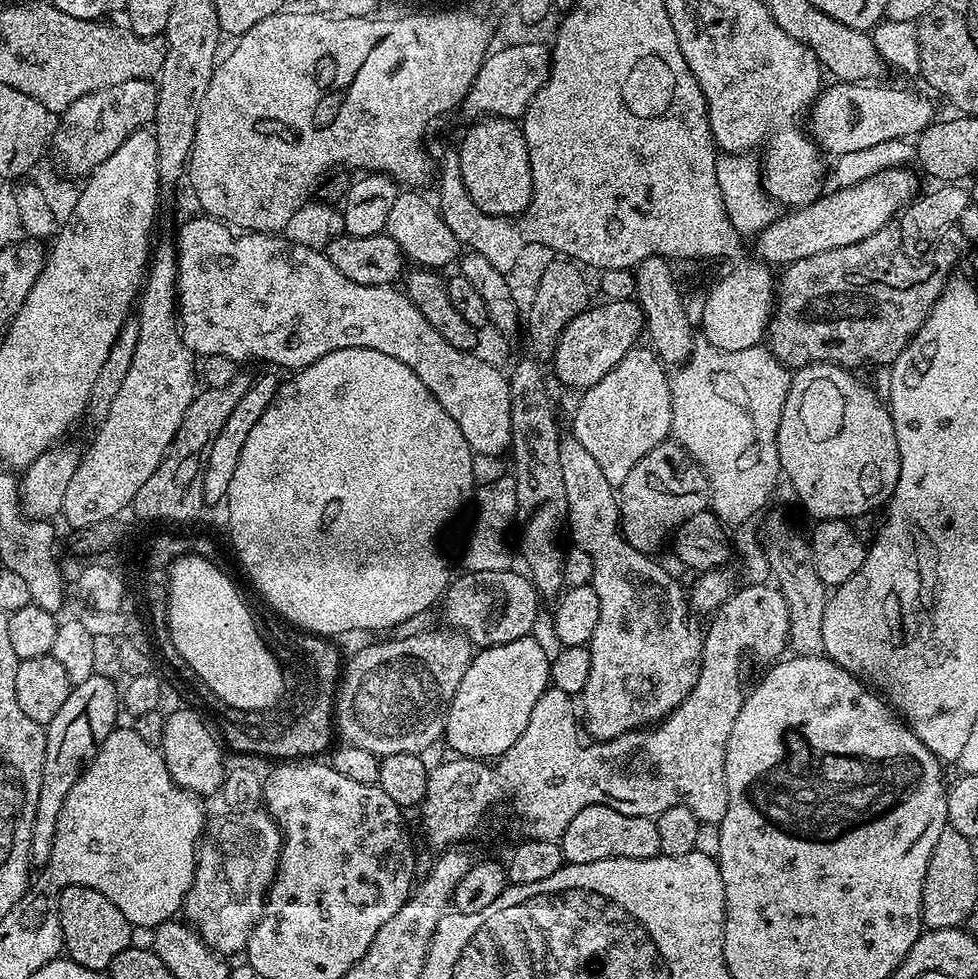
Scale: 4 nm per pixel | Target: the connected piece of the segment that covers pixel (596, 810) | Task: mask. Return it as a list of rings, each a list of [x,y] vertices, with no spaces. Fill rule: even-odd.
[[[591,804],[578,810],[574,822],[566,826],[558,843],[564,852],[565,861],[569,864],[585,864],[614,858],[645,860],[661,855],[658,826],[653,817],[618,814],[618,810],[605,804]]]

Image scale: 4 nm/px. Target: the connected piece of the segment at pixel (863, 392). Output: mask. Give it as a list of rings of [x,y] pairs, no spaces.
[[[832,366],[828,372],[828,396],[800,396],[789,398],[786,406],[782,410],[782,422],[778,426],[778,458],[780,459],[780,470],[783,479],[792,483],[792,488],[796,491],[796,496],[800,499],[800,504],[813,516],[813,521],[823,522],[826,520],[847,520],[855,521],[855,516],[864,516],[867,512],[872,512],[875,508],[883,509],[887,505],[888,499],[894,494],[898,486],[898,474],[900,473],[900,455],[898,454],[898,438],[894,434],[894,422],[892,414],[888,410],[888,405],[883,399],[876,397],[876,392],[872,388],[867,388],[859,380],[855,371]]]

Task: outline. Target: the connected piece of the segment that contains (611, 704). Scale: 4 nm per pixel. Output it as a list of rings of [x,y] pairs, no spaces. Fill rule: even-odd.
[[[571,434],[561,435],[560,445],[558,446],[558,463],[562,465],[562,483],[566,486],[566,506],[568,507],[566,532],[569,537],[572,535],[571,543],[575,547],[586,550],[586,554],[590,554],[590,562],[594,562],[594,574],[592,575],[591,585],[600,599],[598,626],[594,626],[592,639],[586,645],[590,654],[590,678],[586,678],[586,686],[582,693],[582,701],[584,700],[582,724],[586,732],[586,727],[588,727],[588,732],[592,735],[589,737],[593,741],[613,740],[627,732],[643,729],[645,726],[659,725],[664,717],[669,716],[675,708],[680,706],[700,677],[700,663],[704,658],[704,637],[701,629],[696,629],[692,625],[691,618],[688,617],[688,612],[690,613],[690,600],[686,595],[685,589],[680,587],[674,579],[670,578],[670,575],[662,570],[662,566],[655,559],[650,558],[649,553],[634,550],[634,546],[630,546],[624,541],[623,535],[618,531],[620,505],[618,503],[617,489],[610,482],[606,482],[606,474],[602,474],[602,469],[599,468],[598,462],[594,462],[594,458],[587,452],[586,446],[582,446],[582,442],[578,442],[576,437]]]

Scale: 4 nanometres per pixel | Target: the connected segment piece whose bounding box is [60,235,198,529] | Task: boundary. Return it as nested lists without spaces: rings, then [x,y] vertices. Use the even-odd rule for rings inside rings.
[[[170,235],[159,237],[158,243],[151,249],[150,263],[146,269],[146,279],[138,296],[138,344],[134,358],[131,359],[130,370],[122,381],[122,388],[115,395],[114,404],[106,420],[95,429],[96,437],[83,449],[78,470],[70,478],[66,486],[66,498],[62,498],[60,511],[63,519],[68,519],[69,529],[90,526],[93,522],[113,519],[123,508],[131,505],[133,498],[142,490],[146,478],[158,470],[162,458],[174,442],[174,434],[178,434],[178,426],[182,426],[182,418],[186,414],[186,406],[196,397],[198,391],[198,364],[194,353],[188,349],[180,336],[178,323],[178,297],[176,295],[176,279],[178,278],[178,262],[176,246]]]

